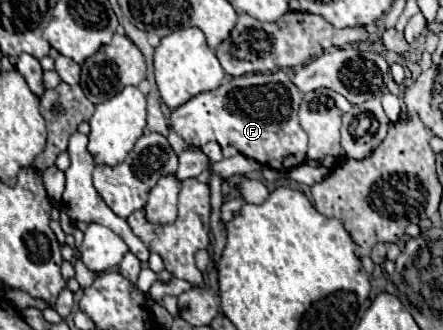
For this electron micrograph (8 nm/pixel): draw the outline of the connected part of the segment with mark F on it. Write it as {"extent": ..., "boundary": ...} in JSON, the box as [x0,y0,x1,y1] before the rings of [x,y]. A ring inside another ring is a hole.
{"extent":[169,71,307,171],"boundary":[[[283,71],[251,73],[229,79],[221,87],[199,93],[181,107],[171,111],[169,127],[179,133],[189,147],[203,147],[209,141],[233,145],[245,157],[271,167],[275,171],[289,171],[307,161],[307,133],[299,127],[297,109],[303,93],[291,83]]]}

